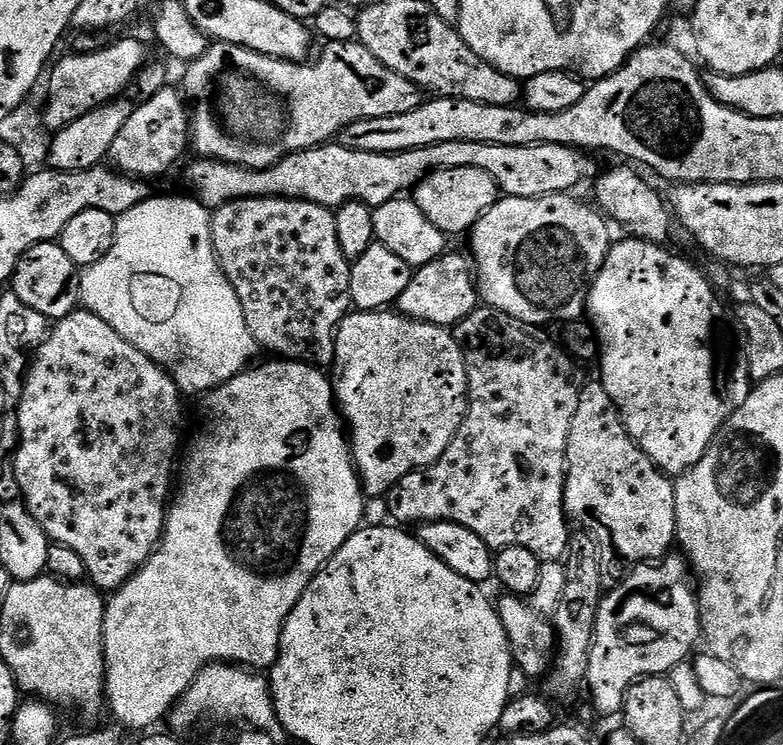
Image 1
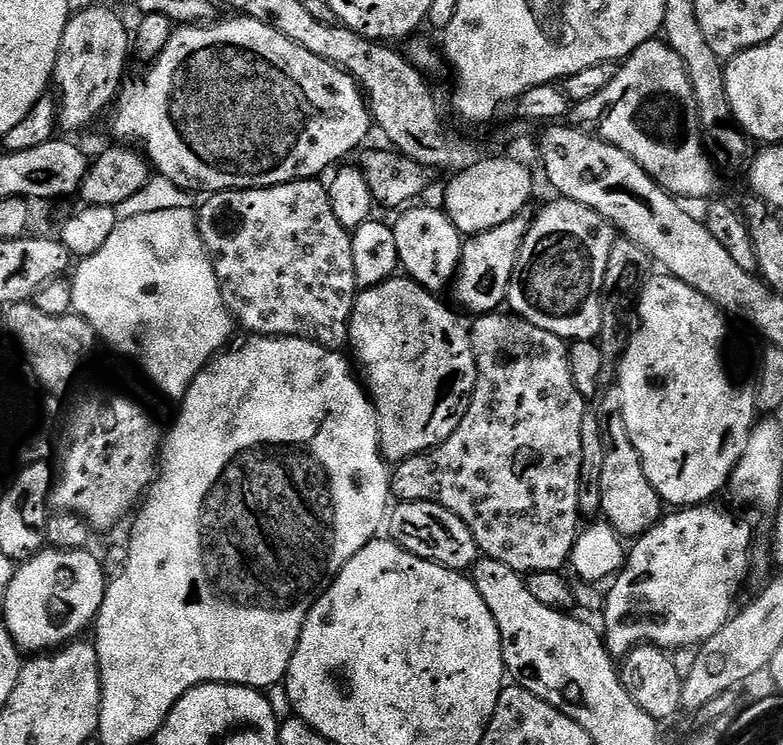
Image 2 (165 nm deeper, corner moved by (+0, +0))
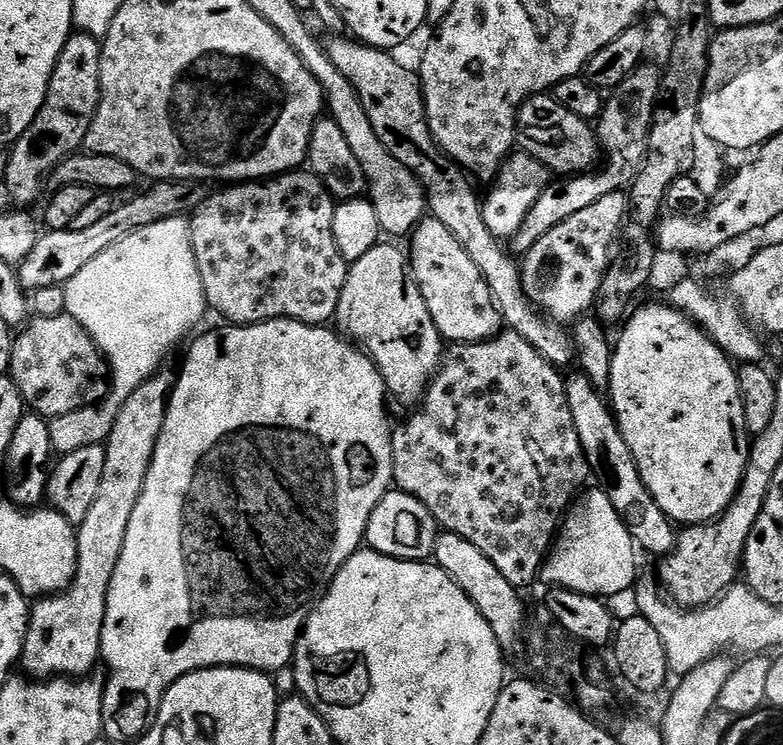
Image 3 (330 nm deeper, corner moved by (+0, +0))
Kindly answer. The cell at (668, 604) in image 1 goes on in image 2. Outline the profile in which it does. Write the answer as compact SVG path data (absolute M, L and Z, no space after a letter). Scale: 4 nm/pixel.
M709 502L695 506L684 506L679 510L669 511L672 512L669 516L668 513L661 515L660 521L650 530L635 537L633 544L636 545L627 549L624 566L611 581L611 584L613 583L612 589L607 589L602 613L602 619L604 619L602 635L613 657L622 658L631 648L636 648L639 644L653 644L665 650L684 650L689 646L699 646L705 640L714 638L714 634L718 634L718 630L722 630L722 626L726 626L726 622L732 619L734 609L737 607L736 595L740 592L740 583L748 576L748 550L752 546L752 528L746 521L739 520L734 513L727 512L724 508L715 508L714 505L715 503Z

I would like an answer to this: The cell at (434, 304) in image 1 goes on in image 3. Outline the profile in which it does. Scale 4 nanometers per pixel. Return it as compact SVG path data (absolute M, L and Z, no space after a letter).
M644 62L641 63L640 67L635 68L630 74L630 78L626 78L626 82L622 82L617 88L611 89L610 95L605 99L604 109L600 111L598 117L600 128L595 129L595 137L602 149L604 172L592 170L587 174L577 174L571 178L561 179L559 181L561 184L549 183L548 188L538 198L538 202L534 202L534 206L530 208L530 214L526 216L526 222L522 224L518 234L513 236L510 241L511 251L517 257L527 256L528 251L538 242L538 238L550 234L550 230L554 226L562 226L562 222L566 222L566 218L574 218L574 214L582 214L582 210L586 210L586 206L594 206L594 202L606 198L606 194L614 194L627 189L632 181L636 179L636 175L642 170L642 166L646 162L650 130L652 129L652 116L656 112L656 102L660 99L661 75L662 72L659 67L657 69L651 68L648 62Z

